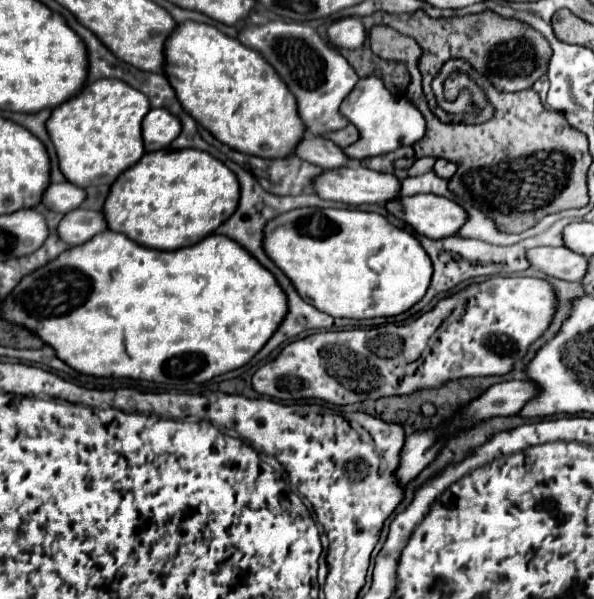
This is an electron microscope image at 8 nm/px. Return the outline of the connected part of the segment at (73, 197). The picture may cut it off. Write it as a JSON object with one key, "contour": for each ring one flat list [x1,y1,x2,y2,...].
{"contour":[[61,182,61,184,49,184,41,202,53,210,53,212,61,212,67,214,75,208,79,208,79,204,85,200,85,192,81,188,77,188,75,184,69,182]]}

